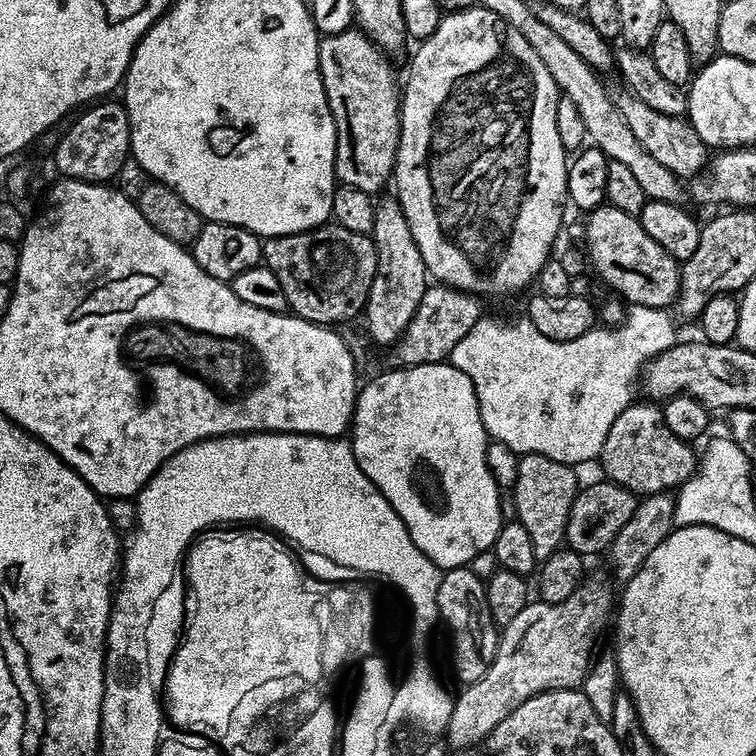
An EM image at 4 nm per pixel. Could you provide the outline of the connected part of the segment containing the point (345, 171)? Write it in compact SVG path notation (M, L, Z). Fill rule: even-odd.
M359 30L326 36L320 42L320 77L336 127L336 179L369 194L383 193L384 183L391 181L400 145L400 102L402 88L396 84L396 72L387 55Z

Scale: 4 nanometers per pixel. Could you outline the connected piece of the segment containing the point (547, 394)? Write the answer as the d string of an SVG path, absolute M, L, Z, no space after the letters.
M634 304L627 309L626 319L623 322L615 326L597 326L573 340L551 340L546 338L546 334L538 334L538 330L534 330L534 326L527 318L512 321L482 318L476 323L474 330L470 330L470 334L466 334L466 338L462 338L462 342L458 342L458 346L454 346L450 362L458 370L462 370L462 374L466 374L466 378L470 378L474 382L474 390L478 398L484 429L495 443L497 440L498 443L505 444L510 451L516 452L515 454L533 452L534 454L542 454L546 458L554 458L554 462L581 466L580 464L586 463L587 460L595 461L599 457L602 446L606 442L606 434L610 434L610 426L614 426L614 418L618 418L618 414L622 414L622 410L626 410L629 404L633 403L632 387L635 384L637 387L644 365L658 354L670 350L678 343L676 324L672 321L670 313L673 316L671 311L663 308L651 308L650 306Z

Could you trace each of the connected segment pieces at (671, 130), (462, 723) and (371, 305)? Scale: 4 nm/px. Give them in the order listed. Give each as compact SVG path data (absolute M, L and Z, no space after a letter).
M627 90L613 91L611 97L618 114L626 118L626 126L630 126L634 138L642 142L642 150L651 154L661 166L666 166L666 170L681 178L691 178L700 175L707 168L710 149L702 142L702 138L698 138L698 130L694 130L694 126L685 117L660 114L658 110L654 110L654 106L646 106L642 98Z
M585 579L584 583L578 586L578 590L574 590L574 594L570 594L570 598L566 598L566 602L561 604L549 604L545 606L540 602L529 602L522 610L522 614L514 617L514 622L503 625L502 631L499 633L499 641L496 646L496 653L493 660L489 664L489 668L485 672L485 676L480 681L467 685L463 689L464 693L461 696L455 697L452 705L452 713L450 714L450 722L446 729L446 743L449 749L454 748L472 748L476 743L487 741L488 735L494 730L494 726L498 726L498 722L502 722L502 718L506 718L506 714L513 712L518 706L522 706L522 702L526 702L531 696L538 695L539 692L555 692L557 688L575 688L579 689L583 685L586 674L592 666L594 653L597 651L595 636L603 630L604 627L609 627L610 621L614 616L614 592L612 596L612 588L604 580Z
M392 194L384 198L376 204L374 226L370 233L376 247L376 273L363 312L372 312L372 320L366 328L390 328L388 346L391 346L414 318L418 302L422 302L422 294L430 286L430 277L422 262L418 242L414 242L414 234L410 234L410 222L406 222L399 200Z

